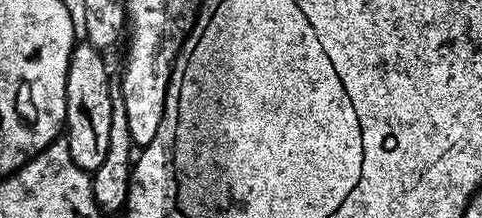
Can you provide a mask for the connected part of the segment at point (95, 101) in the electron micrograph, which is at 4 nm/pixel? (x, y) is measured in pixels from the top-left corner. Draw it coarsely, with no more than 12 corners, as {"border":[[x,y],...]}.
{"border":[[103,51],[68,64],[64,137],[87,172],[104,164],[112,83]]}

